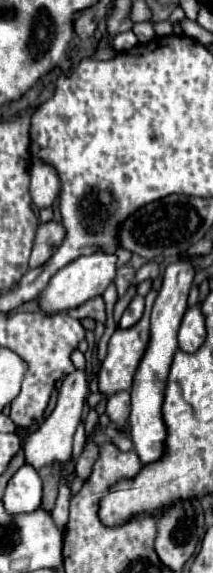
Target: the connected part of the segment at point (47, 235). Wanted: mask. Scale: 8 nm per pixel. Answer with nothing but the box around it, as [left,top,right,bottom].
[29,220,67,268]

